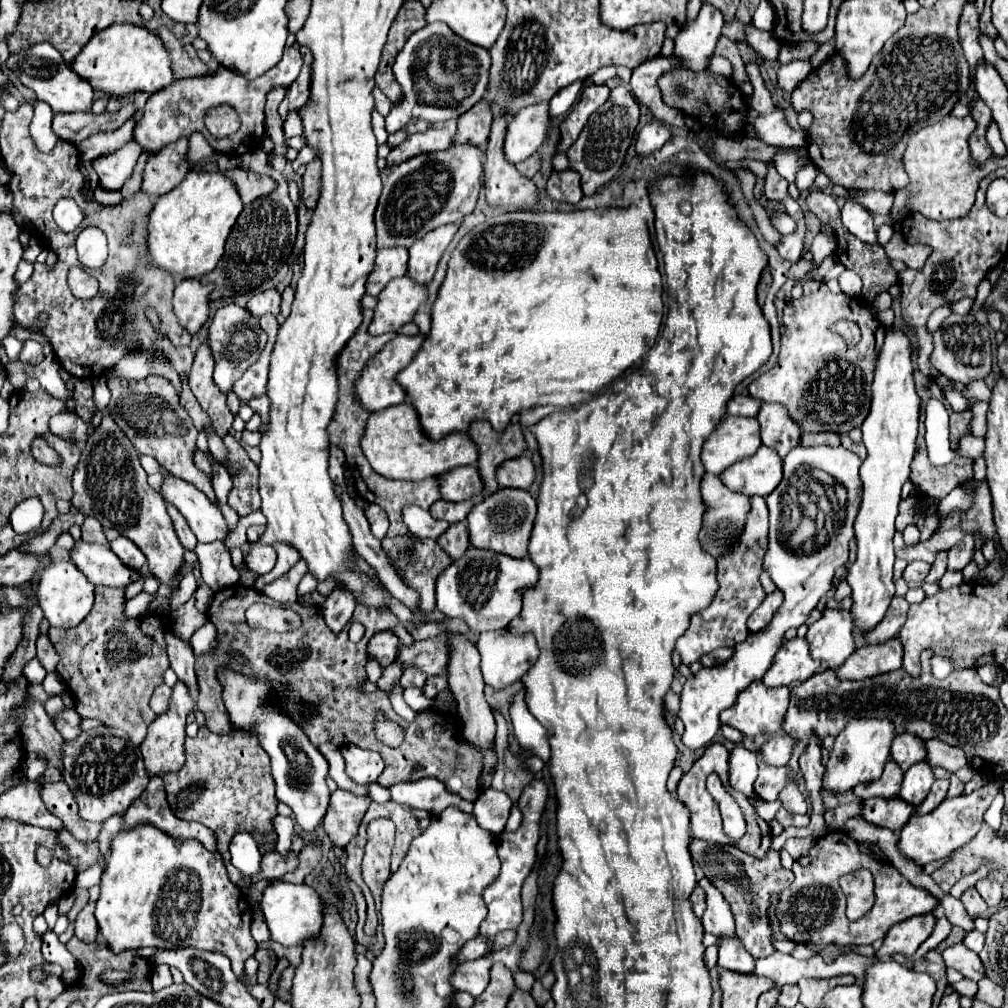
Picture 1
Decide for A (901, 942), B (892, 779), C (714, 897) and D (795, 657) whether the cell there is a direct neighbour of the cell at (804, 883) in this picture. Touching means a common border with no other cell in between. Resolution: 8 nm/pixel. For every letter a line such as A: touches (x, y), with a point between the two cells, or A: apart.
A: touches (907, 919)
B: apart
C: apart
D: apart

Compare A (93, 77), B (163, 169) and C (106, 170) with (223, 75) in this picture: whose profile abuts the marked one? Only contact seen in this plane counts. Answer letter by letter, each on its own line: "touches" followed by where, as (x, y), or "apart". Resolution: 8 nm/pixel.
A: touches (163, 88)
B: touches (169, 143)
C: touches (138, 144)

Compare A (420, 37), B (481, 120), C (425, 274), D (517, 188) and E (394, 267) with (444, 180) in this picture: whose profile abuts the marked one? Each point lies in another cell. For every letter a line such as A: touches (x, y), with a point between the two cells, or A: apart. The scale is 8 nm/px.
A: apart
B: touches (466, 143)
C: touches (431, 232)
D: touches (482, 170)
E: touches (392, 247)

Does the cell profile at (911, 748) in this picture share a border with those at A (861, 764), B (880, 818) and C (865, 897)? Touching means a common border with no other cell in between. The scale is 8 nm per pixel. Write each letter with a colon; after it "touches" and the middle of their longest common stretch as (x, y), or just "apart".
A: touches (890, 746)
B: apart
C: apart

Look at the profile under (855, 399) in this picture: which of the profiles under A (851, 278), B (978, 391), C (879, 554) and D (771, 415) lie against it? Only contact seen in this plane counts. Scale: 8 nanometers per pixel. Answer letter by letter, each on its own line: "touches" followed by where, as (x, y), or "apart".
A: touches (850, 295)
B: apart
C: touches (873, 378)
D: touches (787, 412)

